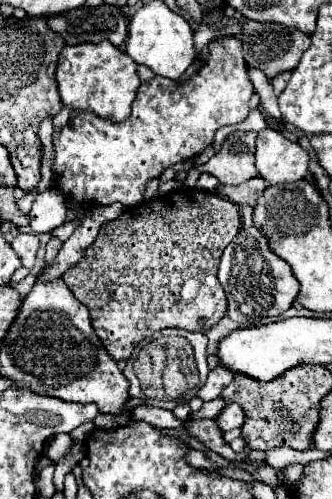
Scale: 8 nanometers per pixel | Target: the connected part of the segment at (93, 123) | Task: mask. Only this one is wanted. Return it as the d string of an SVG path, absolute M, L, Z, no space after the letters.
M229 34L215 36L207 44L207 56L201 70L189 80L179 82L163 76L153 76L149 82L143 82L131 106L131 116L125 122L105 122L97 116L89 116L89 112L79 112L77 118L69 120L69 124L61 132L53 132L55 186L65 196L75 198L77 202L99 202L103 206L113 202L121 202L123 206L141 204L149 178L159 178L165 168L189 160L205 150L213 142L217 128L245 120L249 114L247 104L253 92L255 88L249 78L249 66L243 60L241 40Z

